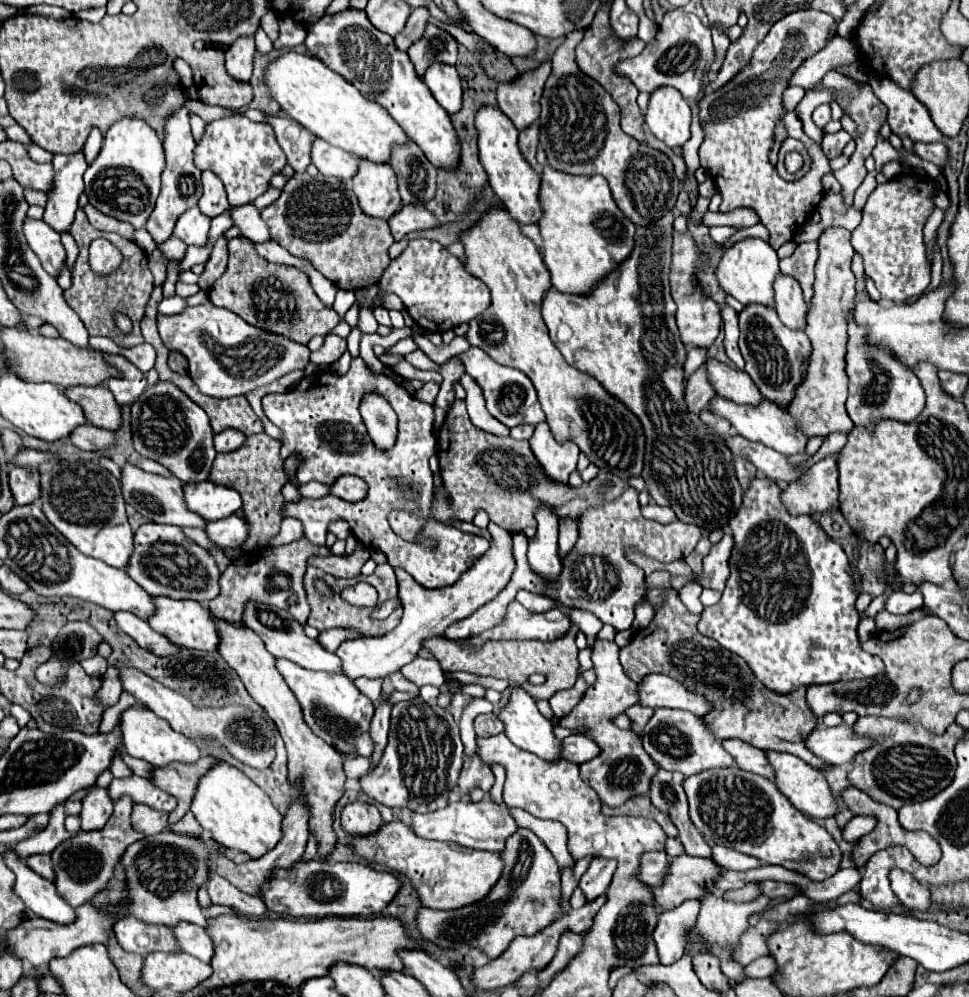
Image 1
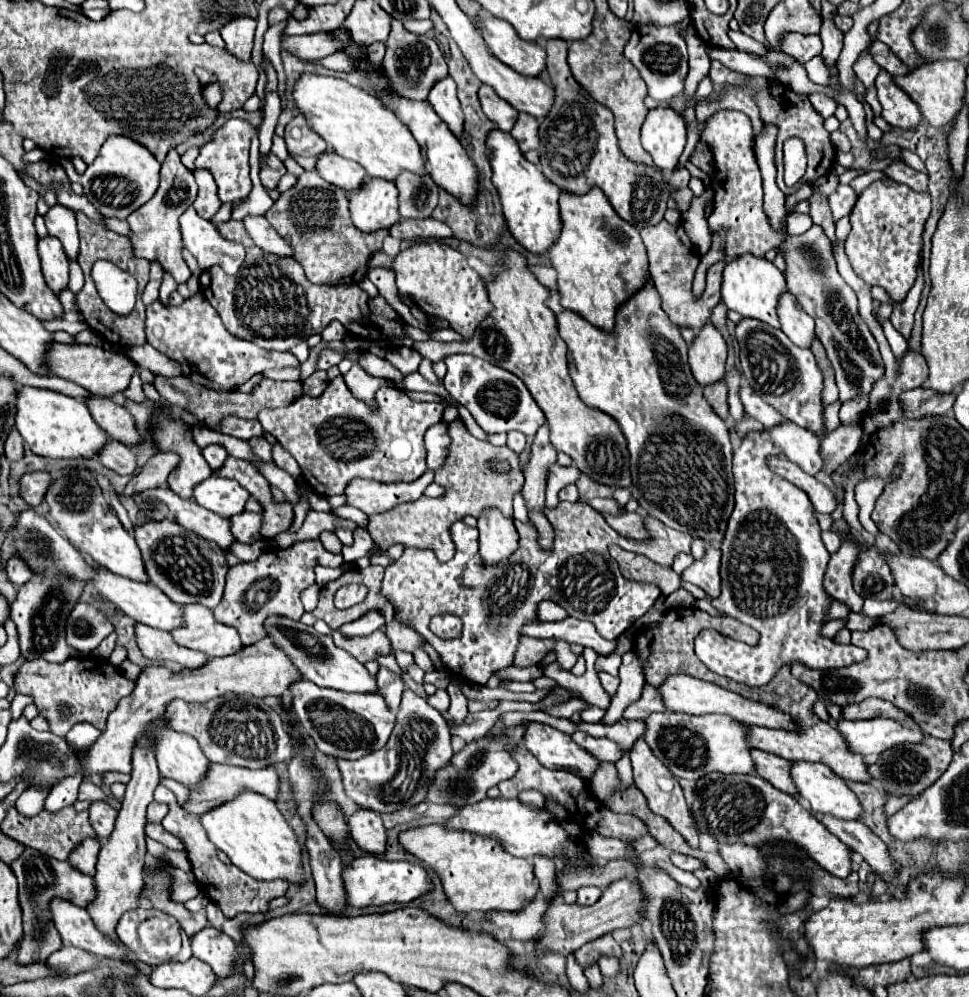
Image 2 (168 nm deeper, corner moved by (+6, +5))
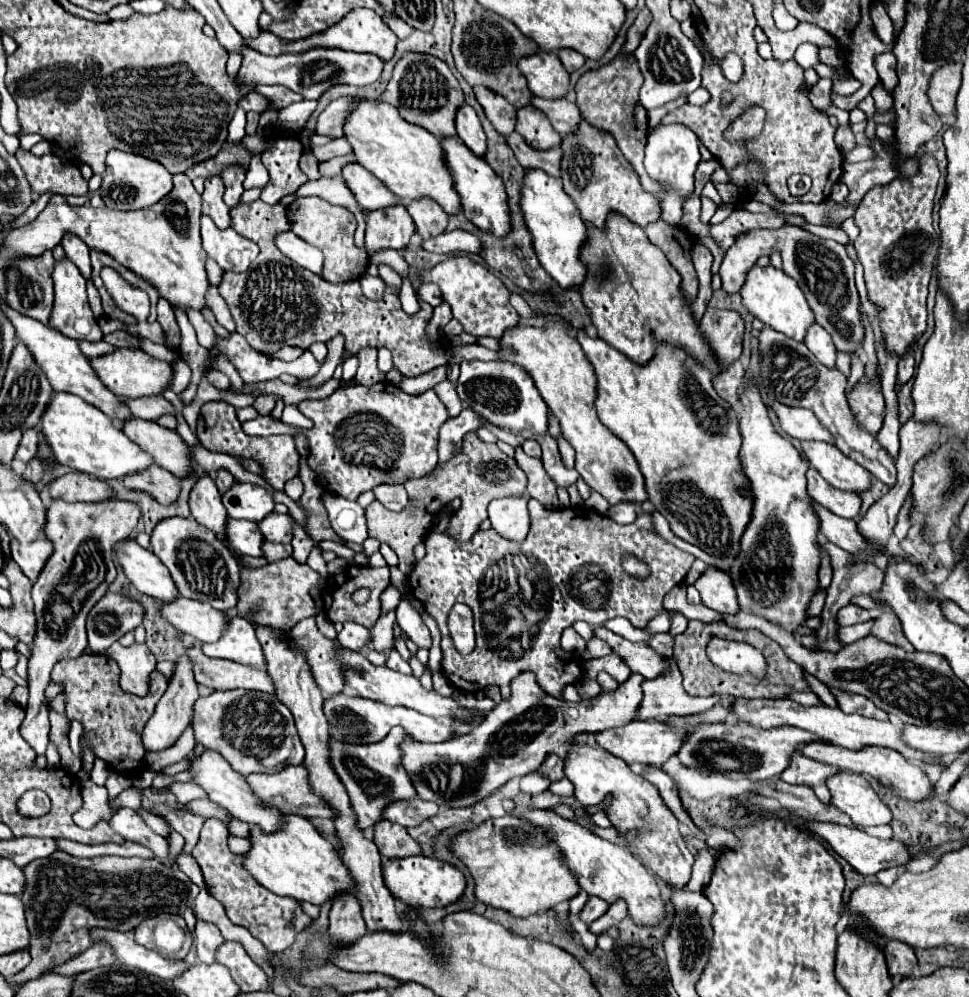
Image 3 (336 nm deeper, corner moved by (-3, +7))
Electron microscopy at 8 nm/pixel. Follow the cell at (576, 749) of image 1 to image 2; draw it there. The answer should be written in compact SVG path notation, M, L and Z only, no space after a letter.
M576 731L572 735L572 741L578 743L582 749L586 749L590 755L594 755L598 761L612 761L612 763L616 763L620 759L620 755L622 755L620 745L616 745L614 741L604 739L604 737L590 737L588 733Z

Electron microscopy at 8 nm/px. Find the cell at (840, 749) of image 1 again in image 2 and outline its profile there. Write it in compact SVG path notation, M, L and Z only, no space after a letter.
M842 719L836 723L838 733L844 737L850 753L856 755L878 755L890 745L904 745L922 739L920 731L910 731L894 719L864 719L848 721Z

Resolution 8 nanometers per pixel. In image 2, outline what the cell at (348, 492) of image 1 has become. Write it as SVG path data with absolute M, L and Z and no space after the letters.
M432 469L412 483L376 483L368 479L352 479L344 489L344 497L348 505L358 507L366 515L376 515L392 509L398 503L416 501L432 483L432 479Z

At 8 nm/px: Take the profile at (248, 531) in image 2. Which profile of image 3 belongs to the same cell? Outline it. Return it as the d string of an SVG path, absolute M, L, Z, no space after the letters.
M271 513L263 523L259 523L259 529L263 531L267 541L273 543L291 543L293 539L293 519L289 515Z

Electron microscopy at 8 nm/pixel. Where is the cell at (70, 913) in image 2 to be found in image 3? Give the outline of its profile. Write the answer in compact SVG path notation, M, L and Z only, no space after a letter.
M91 931L91 935L95 937L97 943L107 941L115 955L117 961L127 965L127 967L135 967L139 971L147 971L155 977L173 981L177 977L181 977L191 965L187 961L173 961L173 959L165 959L163 955L159 955L157 951L145 949L141 945L137 945L131 939L131 933L121 933L121 931Z

